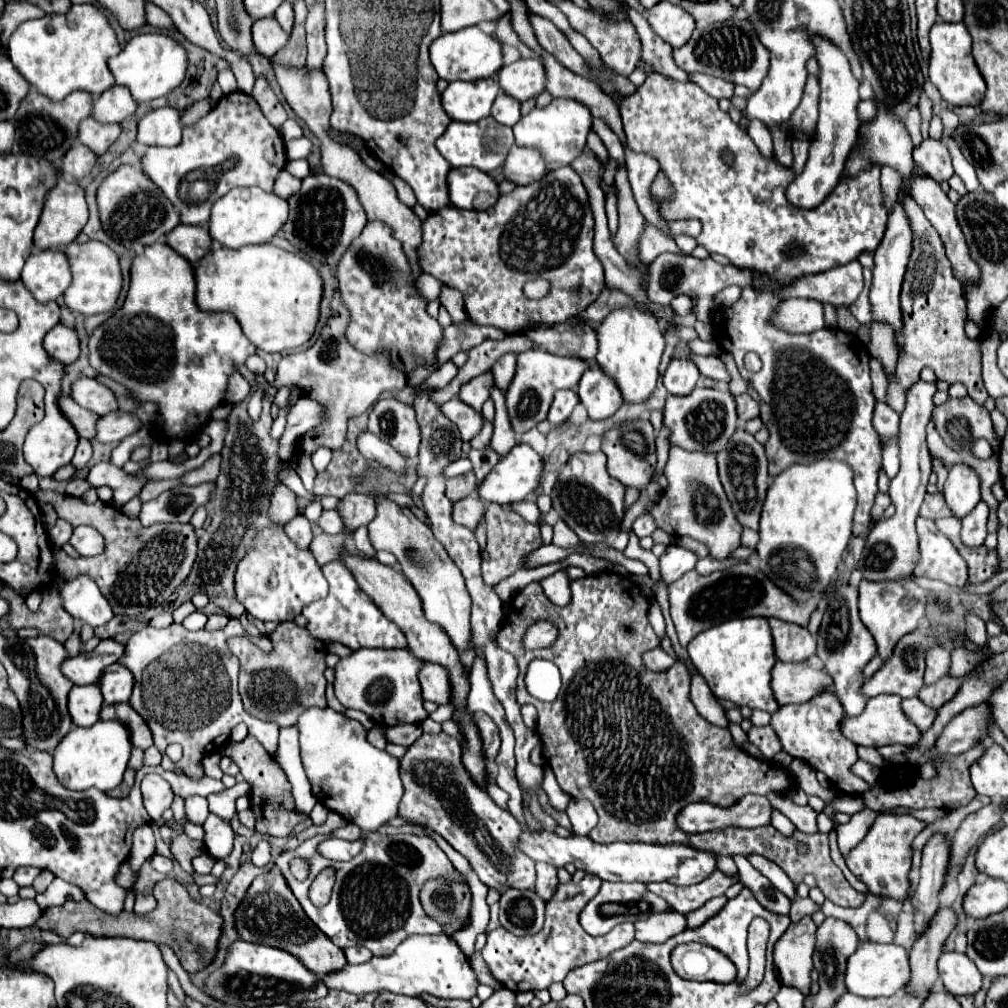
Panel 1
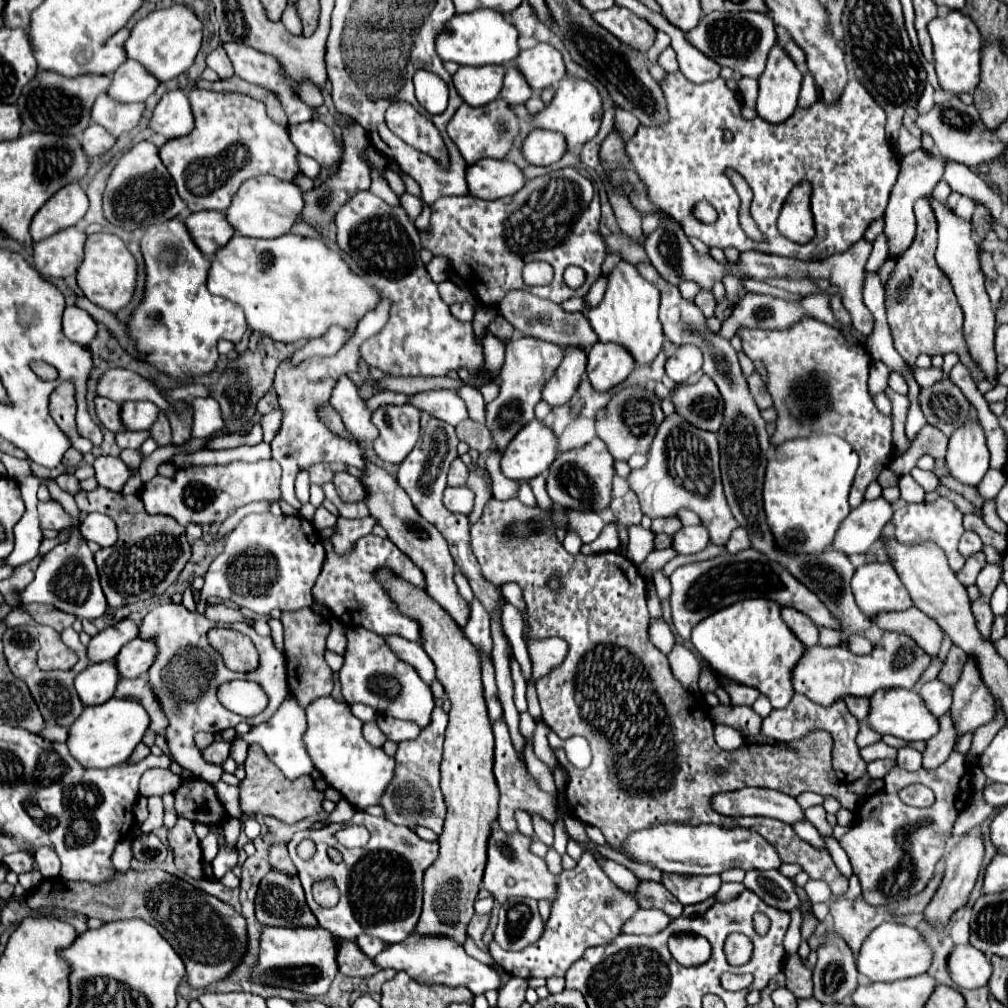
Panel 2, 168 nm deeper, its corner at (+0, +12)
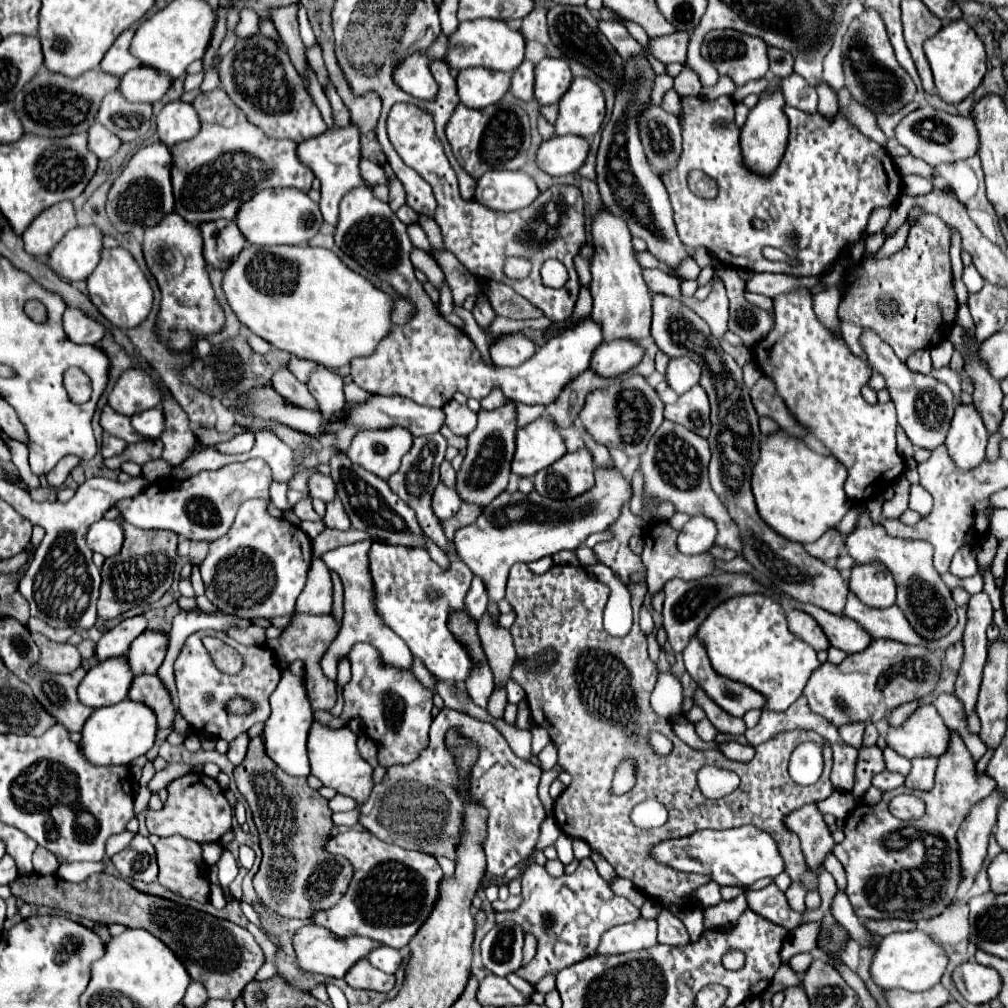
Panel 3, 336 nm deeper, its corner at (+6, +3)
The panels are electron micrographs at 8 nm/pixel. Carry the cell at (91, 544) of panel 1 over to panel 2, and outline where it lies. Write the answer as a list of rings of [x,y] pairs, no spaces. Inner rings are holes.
[[[89,513],[81,523],[81,533],[87,541],[95,541],[101,547],[111,547],[117,537],[117,525],[103,513]]]

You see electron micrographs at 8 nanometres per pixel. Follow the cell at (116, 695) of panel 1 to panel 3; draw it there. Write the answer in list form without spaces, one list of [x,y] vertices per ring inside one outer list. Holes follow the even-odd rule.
[[[143,632],[137,636],[127,652],[127,662],[133,676],[157,672],[167,652],[167,634],[163,632]]]

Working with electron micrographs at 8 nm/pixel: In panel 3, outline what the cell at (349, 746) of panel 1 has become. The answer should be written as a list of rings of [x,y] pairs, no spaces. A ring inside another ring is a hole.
[[[315,720],[309,730],[307,752],[311,762],[311,774],[317,776],[323,782],[323,786],[329,786],[337,790],[337,794],[355,799],[360,806],[367,801],[374,786],[373,766],[361,758],[355,742],[357,742],[357,736],[347,726],[335,730]]]

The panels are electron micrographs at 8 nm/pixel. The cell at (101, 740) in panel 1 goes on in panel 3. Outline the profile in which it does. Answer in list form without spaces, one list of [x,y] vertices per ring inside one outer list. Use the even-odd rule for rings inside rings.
[[[123,700],[115,706],[99,708],[87,718],[81,730],[83,756],[87,756],[87,760],[91,760],[91,764],[95,766],[129,764],[131,760],[145,754],[153,746],[155,732],[157,732],[155,714],[145,704]]]

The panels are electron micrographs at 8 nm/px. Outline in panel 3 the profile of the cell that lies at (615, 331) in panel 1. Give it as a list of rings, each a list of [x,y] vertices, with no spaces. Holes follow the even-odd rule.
[[[607,210],[599,212],[593,220],[593,244],[595,256],[591,260],[591,296],[593,312],[591,320],[601,326],[603,340],[635,340],[639,344],[649,342],[651,338],[651,294],[641,276],[641,266],[635,260],[635,250],[631,244],[629,228],[623,220],[609,214]]]

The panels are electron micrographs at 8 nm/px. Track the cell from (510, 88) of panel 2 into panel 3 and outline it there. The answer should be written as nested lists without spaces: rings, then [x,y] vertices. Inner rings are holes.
[[[523,62],[515,70],[515,74],[511,78],[509,92],[515,98],[523,100],[523,102],[531,102],[533,100],[533,64],[531,62]]]

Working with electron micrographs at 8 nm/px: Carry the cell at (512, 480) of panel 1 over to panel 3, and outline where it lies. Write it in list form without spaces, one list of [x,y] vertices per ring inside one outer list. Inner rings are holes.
[[[539,418],[517,430],[517,448],[511,472],[521,478],[533,478],[539,470],[551,466],[565,454],[565,444],[553,422]]]

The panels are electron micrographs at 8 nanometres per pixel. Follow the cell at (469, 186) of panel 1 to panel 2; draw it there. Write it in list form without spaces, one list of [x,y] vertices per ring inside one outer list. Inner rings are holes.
[[[481,159],[467,169],[469,193],[481,199],[513,197],[527,183],[523,171],[509,159]]]

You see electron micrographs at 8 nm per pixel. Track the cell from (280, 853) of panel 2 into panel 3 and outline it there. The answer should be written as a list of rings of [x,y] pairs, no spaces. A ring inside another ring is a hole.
[[[257,736],[249,742],[245,760],[235,768],[235,784],[237,784],[239,792],[245,796],[245,800],[249,802],[253,820],[261,834],[263,860],[261,860],[259,872],[253,878],[259,900],[263,904],[267,904],[273,912],[277,912],[285,918],[309,918],[315,910],[331,908],[345,894],[353,868],[347,858],[333,856],[323,850],[323,844],[329,838],[329,832],[333,826],[331,810],[327,808],[327,800],[317,790],[309,788],[305,778],[287,776],[281,768],[277,768],[267,758],[261,736]]]

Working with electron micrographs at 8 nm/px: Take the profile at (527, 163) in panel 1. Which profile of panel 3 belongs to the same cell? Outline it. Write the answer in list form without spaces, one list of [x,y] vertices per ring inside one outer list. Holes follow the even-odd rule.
[[[553,136],[543,140],[535,152],[537,166],[549,176],[577,172],[589,152],[589,142],[579,136]]]

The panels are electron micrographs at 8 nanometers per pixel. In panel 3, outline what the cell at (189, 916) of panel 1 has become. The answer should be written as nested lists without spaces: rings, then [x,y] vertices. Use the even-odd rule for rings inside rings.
[[[91,874],[85,882],[71,884],[53,876],[19,876],[9,884],[15,898],[25,900],[27,904],[47,906],[53,910],[61,910],[65,914],[83,916],[101,924],[123,924],[127,928],[143,928],[157,936],[163,944],[167,944],[187,968],[191,980],[203,980],[209,998],[225,998],[235,1000],[239,992],[249,984],[265,962],[259,944],[253,936],[229,922],[215,918],[207,912],[177,904],[173,900],[139,892],[129,882],[115,878],[111,874]]]

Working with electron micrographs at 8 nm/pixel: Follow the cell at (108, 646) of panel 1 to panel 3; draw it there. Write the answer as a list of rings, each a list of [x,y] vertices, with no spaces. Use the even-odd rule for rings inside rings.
[[[135,616],[135,618],[127,618],[121,624],[117,624],[115,628],[111,628],[109,632],[105,632],[101,636],[101,640],[95,646],[95,658],[97,660],[109,660],[109,658],[119,658],[125,656],[131,642],[145,632],[145,618],[143,616]]]

